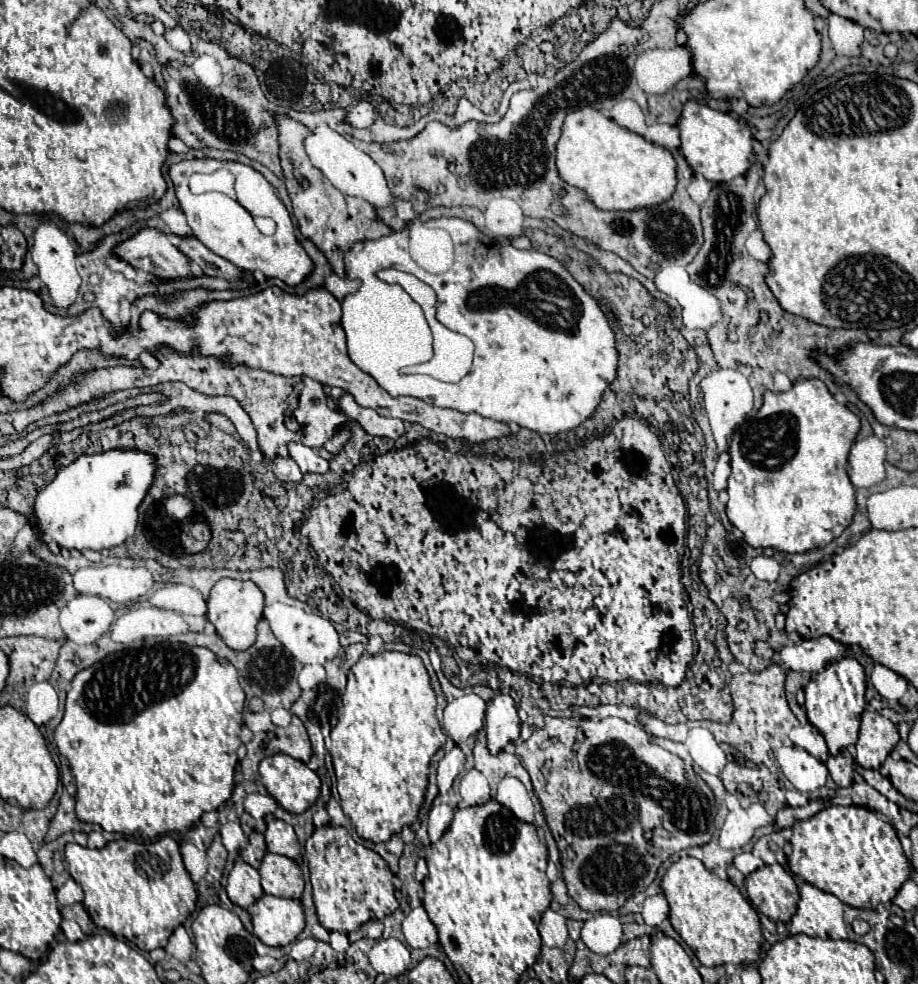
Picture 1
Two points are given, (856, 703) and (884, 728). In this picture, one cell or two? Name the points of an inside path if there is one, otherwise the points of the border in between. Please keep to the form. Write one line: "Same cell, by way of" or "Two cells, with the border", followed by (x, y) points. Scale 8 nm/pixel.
Two cells, with the border (853, 748), (859, 737), (862, 713), (869, 708)

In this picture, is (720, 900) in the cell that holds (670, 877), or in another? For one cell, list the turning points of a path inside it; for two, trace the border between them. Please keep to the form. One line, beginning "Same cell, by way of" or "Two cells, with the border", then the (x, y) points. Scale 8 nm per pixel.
Same cell, by way of (694, 891), (708, 908)

